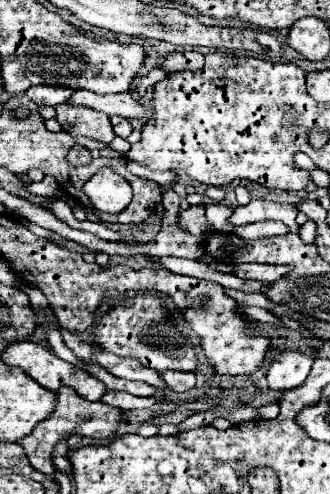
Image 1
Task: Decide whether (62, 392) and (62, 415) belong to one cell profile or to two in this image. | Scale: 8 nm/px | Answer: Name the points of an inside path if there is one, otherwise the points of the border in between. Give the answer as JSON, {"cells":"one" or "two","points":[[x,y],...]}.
{"cells":"one","points":[[62,404]]}

